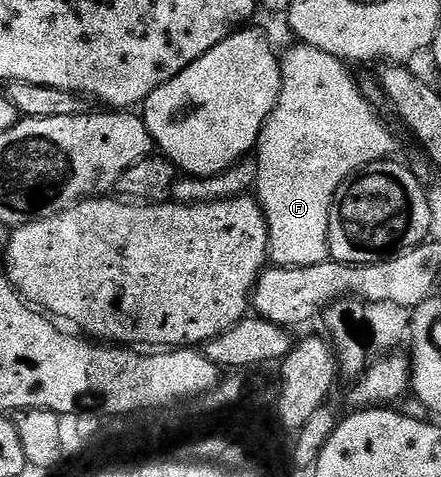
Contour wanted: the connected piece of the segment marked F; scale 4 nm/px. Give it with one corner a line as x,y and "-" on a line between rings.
300,42
294,43
294,48
289,48
280,57
281,62
281,89
279,90
279,102
275,110
267,118
263,130
257,139
255,157
258,164
258,178
255,185
255,199
261,205
265,220
269,224
269,259
270,265
279,268
306,268
316,264
326,263
330,259
329,254
329,215
333,209
333,195
339,190
339,186
353,172
357,172
364,164
374,164
380,160
387,160
396,157
397,140
393,132
385,128
383,121
377,117
374,105
361,93
360,85
349,73
350,65
344,60
335,58
331,54
323,54
323,50
315,50
311,46

